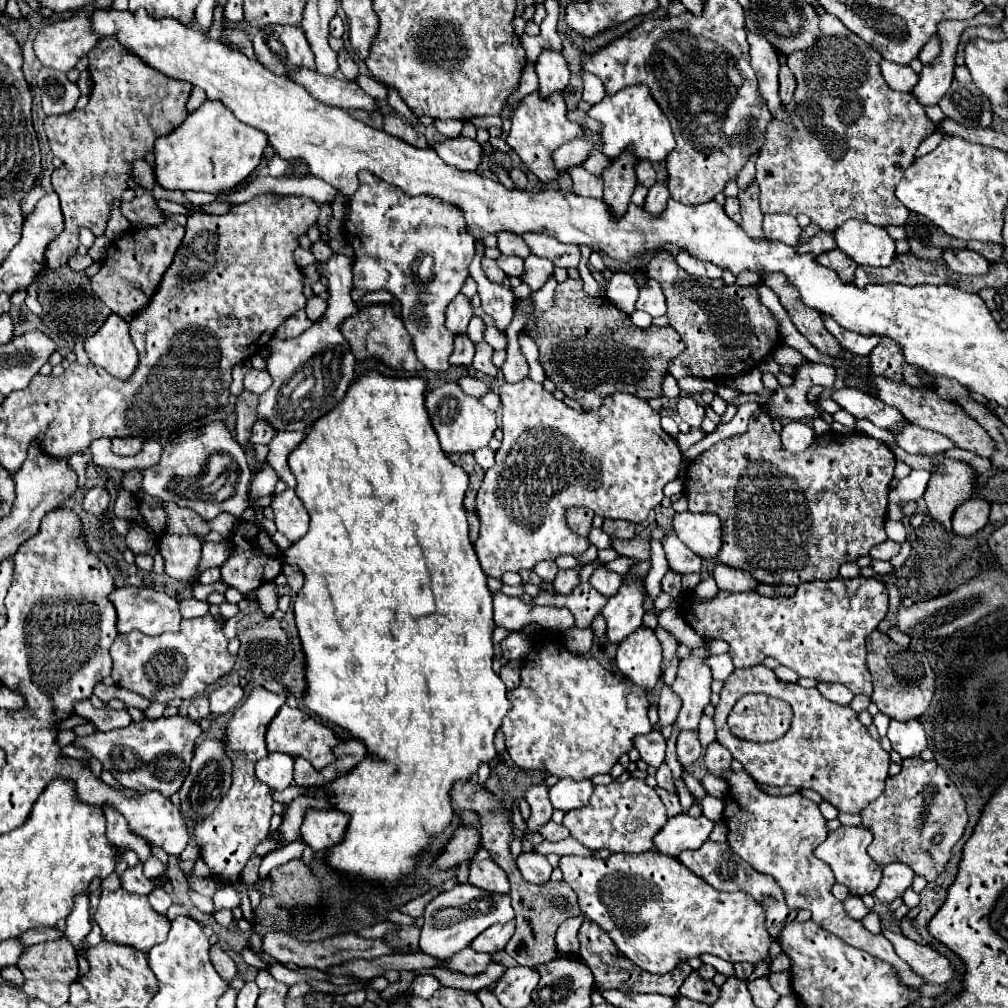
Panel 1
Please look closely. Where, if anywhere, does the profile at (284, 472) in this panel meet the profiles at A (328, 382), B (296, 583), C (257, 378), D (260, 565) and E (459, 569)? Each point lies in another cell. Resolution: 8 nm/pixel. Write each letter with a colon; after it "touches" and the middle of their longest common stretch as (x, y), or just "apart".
A: touches (291, 431)
B: apart
C: apart
D: apart
E: touches (288, 463)

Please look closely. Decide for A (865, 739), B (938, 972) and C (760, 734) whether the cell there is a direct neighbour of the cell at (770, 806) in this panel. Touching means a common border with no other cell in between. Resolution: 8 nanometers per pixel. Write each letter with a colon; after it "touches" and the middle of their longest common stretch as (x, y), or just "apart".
A: touches (751, 777)
B: touches (902, 958)
C: apart

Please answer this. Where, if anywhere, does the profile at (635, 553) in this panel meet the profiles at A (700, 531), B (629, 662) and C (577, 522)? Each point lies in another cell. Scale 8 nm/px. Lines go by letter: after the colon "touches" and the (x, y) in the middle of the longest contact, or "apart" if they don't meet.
A: apart
B: apart
C: apart

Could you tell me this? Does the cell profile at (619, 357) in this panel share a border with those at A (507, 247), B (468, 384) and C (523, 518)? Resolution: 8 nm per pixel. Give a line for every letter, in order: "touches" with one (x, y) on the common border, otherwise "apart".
A: apart
B: apart
C: touches (615, 392)

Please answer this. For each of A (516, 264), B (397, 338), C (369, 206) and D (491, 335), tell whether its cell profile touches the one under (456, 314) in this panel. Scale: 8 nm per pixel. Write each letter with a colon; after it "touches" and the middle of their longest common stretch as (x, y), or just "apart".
A: apart
B: apart
C: touches (445, 315)
D: apart

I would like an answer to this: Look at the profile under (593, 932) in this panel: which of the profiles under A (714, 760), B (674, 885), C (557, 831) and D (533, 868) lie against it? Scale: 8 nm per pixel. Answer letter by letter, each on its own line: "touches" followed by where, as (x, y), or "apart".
A: apart
B: touches (626, 956)
C: apart
D: apart

